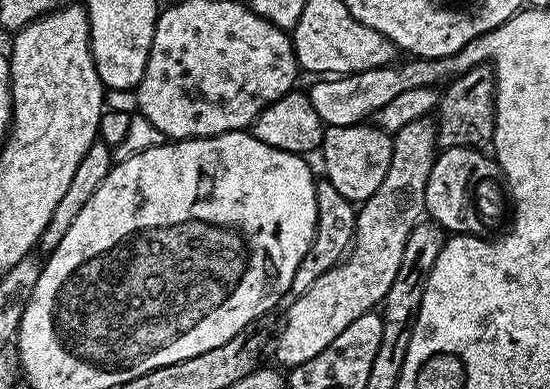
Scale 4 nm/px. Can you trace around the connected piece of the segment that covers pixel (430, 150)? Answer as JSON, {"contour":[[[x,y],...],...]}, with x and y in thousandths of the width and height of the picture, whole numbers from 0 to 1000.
{"contour":[[[784,298],[753,306],[753,316],[738,316],[738,326],[731,326],[715,350],[709,440],[702,440],[695,481],[687,481],[687,491],[653,530],[647,602],[640,609],[638,640],[624,671],[593,697],[593,707],[578,707],[578,717],[571,717],[564,748],[542,758],[529,776],[533,784],[525,789],[524,807],[516,815],[516,838],[502,866],[504,941],[536,943],[571,923],[571,913],[593,902],[593,892],[600,892],[600,882],[607,882],[607,871],[615,871],[615,861],[622,861],[622,851],[629,851],[629,841],[636,841],[644,820],[678,802],[696,776],[702,748],[709,748],[716,717],[724,710],[738,614],[745,614],[745,594],[753,594],[756,576],[773,555],[775,460],[782,460],[782,440],[795,401],[793,314]]]}

